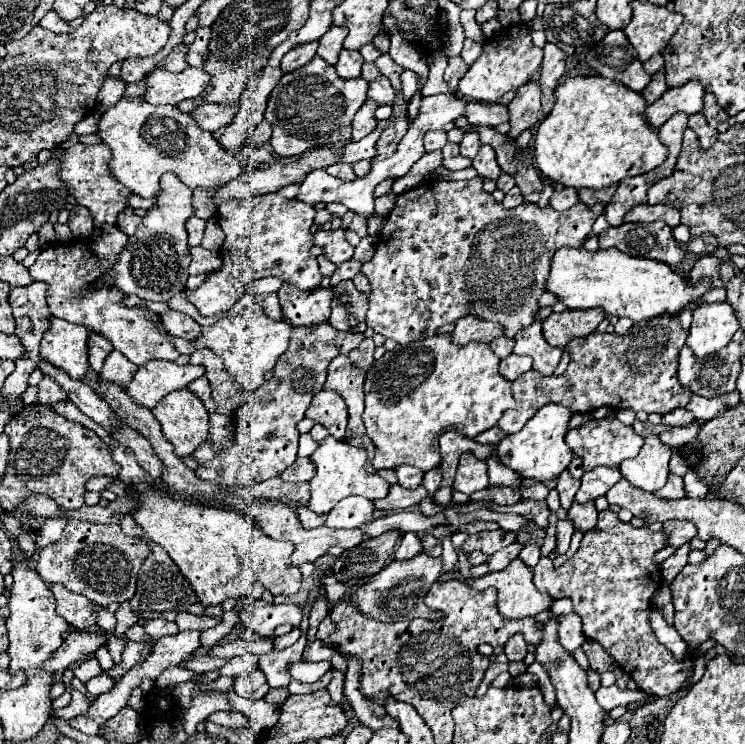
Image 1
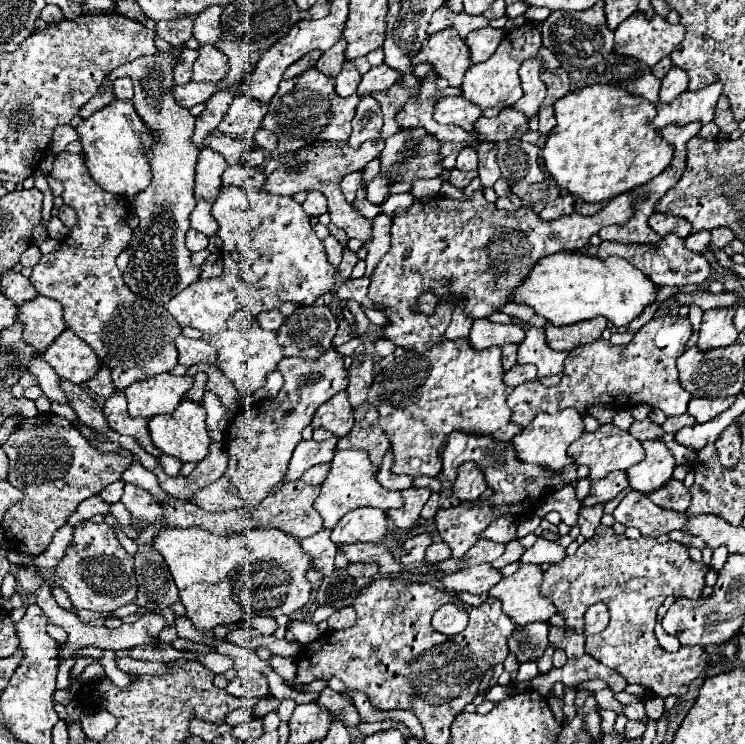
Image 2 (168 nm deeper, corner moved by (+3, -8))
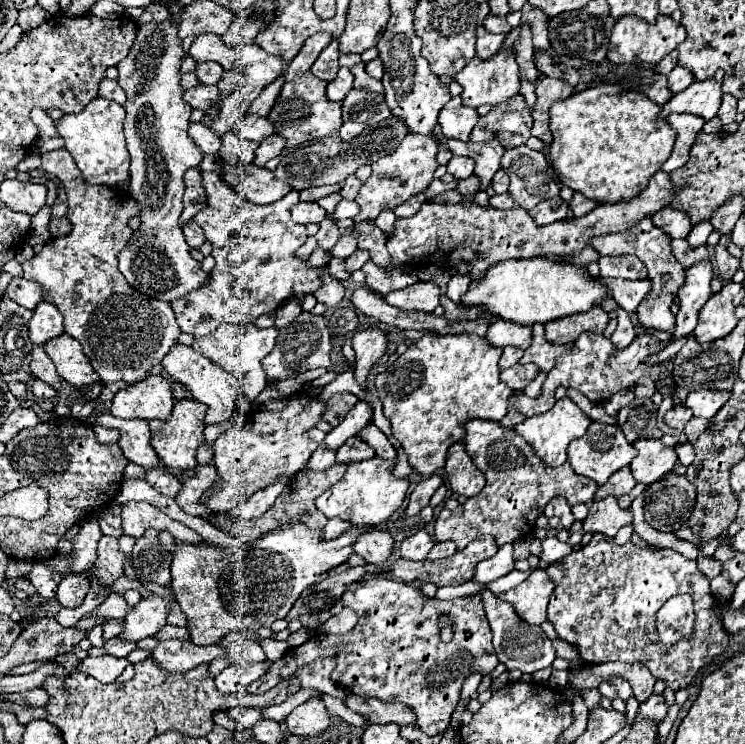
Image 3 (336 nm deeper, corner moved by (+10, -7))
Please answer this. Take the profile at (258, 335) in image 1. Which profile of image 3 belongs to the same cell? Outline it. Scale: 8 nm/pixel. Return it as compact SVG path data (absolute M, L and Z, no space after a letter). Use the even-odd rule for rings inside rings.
M220 324L212 334L196 338L192 342L192 348L230 372L238 380L242 396L248 398L248 402L254 402L258 394L266 388L266 372L262 370L260 360L274 348L276 336L276 328L256 328L254 324Z

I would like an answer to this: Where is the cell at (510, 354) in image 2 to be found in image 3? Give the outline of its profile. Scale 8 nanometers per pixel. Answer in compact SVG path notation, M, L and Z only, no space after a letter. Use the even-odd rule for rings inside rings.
M506 346L506 348L504 348L504 354L502 354L502 358L500 358L500 368L504 370L504 368L514 366L514 364L522 358L522 354L524 354L524 350L520 350L520 348L516 348L516 346Z

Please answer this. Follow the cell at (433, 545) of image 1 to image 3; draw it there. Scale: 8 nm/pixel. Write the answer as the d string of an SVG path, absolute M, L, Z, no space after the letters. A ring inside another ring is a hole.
M436 542L434 548L428 554L428 560L438 560L438 558L448 558L456 552L456 544L454 542Z

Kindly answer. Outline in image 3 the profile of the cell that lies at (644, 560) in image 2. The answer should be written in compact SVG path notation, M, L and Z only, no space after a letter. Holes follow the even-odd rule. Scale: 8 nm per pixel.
M594 534L586 546L552 562L546 574L556 586L550 594L548 620L554 624L556 634L578 650L584 662L638 660L656 680L664 680L668 688L678 692L728 646L728 632L724 632L722 622L712 614L710 580L698 570L696 560L688 560L674 550L638 548L632 542L618 546L604 538L604 534ZM684 592L694 600L694 632L690 640L664 646L656 636L656 612L668 598Z

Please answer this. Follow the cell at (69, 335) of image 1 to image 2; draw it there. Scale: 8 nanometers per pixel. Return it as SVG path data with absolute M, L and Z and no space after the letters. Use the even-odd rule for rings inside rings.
M65 329L59 339L53 341L43 359L57 371L59 377L69 379L75 385L83 385L85 381L93 379L101 369L101 361L93 349L69 329Z

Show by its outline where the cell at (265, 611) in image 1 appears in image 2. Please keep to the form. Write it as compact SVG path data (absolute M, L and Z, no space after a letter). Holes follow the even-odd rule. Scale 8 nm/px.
M289 621L289 631L295 635L295 641L303 645L319 637L319 627L311 623L303 623L303 621Z

